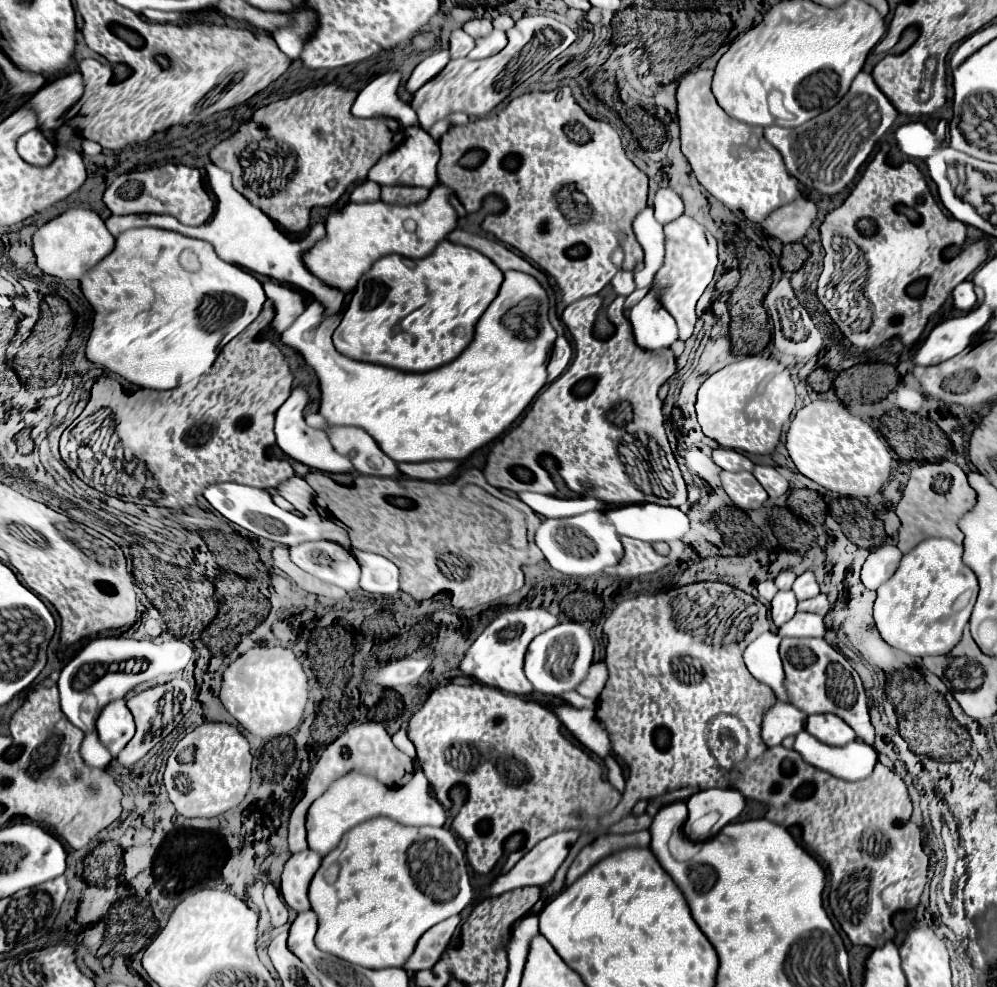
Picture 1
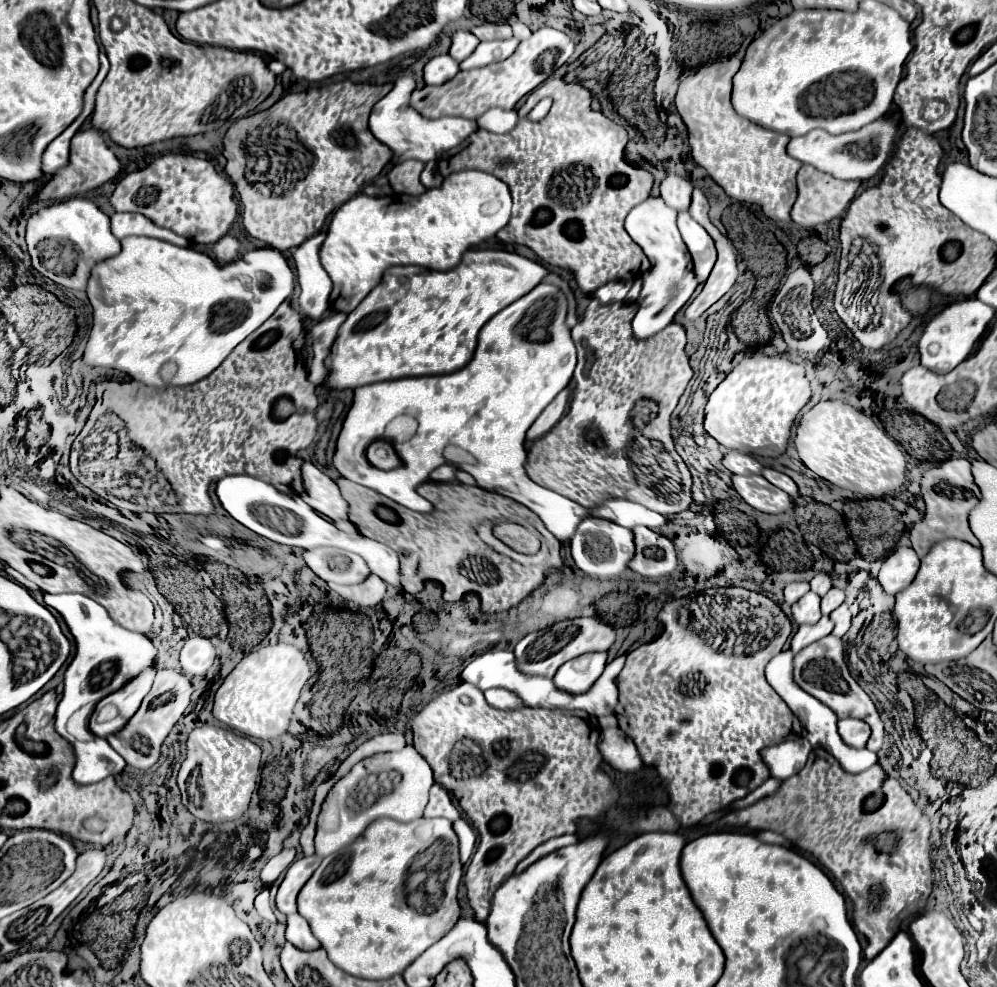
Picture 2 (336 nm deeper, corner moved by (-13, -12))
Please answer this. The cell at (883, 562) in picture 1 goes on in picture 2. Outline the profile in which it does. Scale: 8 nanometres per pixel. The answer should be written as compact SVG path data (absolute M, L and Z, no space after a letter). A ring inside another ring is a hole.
M900 547L884 561L878 581L888 595L896 595L898 591L906 589L914 581L918 567L920 567L920 559L914 553L914 549Z

